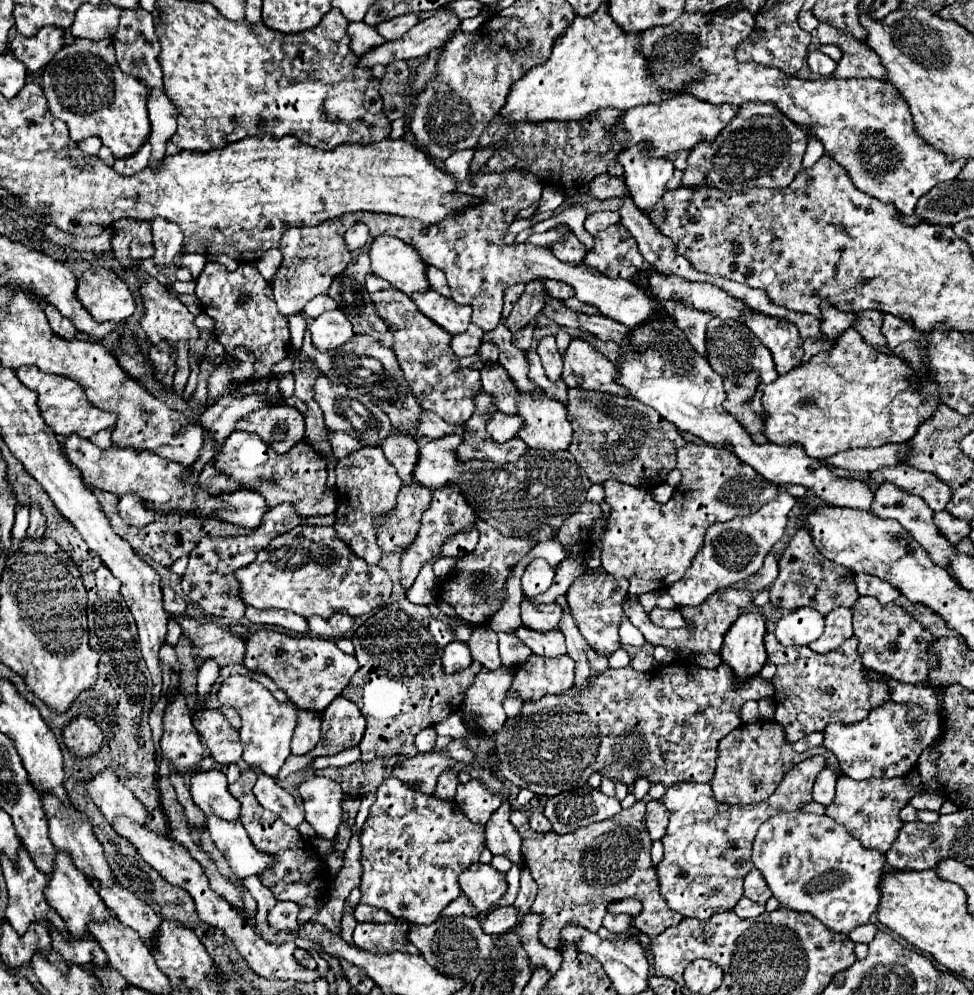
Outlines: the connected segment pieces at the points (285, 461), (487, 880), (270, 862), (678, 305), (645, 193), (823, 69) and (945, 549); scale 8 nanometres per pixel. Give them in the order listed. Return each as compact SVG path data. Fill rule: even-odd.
M234 430L224 440L212 464L216 472L226 474L232 480L236 480L240 486L264 496L268 508L274 508L282 502L290 502L294 510L306 520L308 516L334 514L336 510L334 490L326 488L328 468L324 462L326 460L304 440L300 440L286 454L276 454L270 446L264 446L264 442L256 438L256 434Z
M476 864L464 870L460 874L460 886L478 914L486 914L496 908L508 890L506 876L492 864Z
M216 816L208 818L208 832L216 848L226 858L228 866L238 878L258 876L276 864L274 854L256 850L240 822L224 822Z
M674 300L674 318L676 318L678 326L688 334L688 340L692 342L692 346L696 350L700 350L700 354L704 354L704 350L706 350L706 346L704 346L706 324L714 318L714 314L704 312L704 310L696 310L694 306L688 306L682 300Z
M628 150L628 154L618 156L618 162L624 168L626 186L636 208L644 214L652 212L674 174L672 162L668 158L650 158L646 150Z
M814 50L808 54L808 66L812 72L816 72L820 76L828 76L836 70L836 62L832 58L828 58L826 54L822 54L820 50Z
M882 482L882 484L878 486L878 490L876 490L876 502L872 504L872 508L874 508L874 514L880 516L880 518L898 520L898 522L912 534L912 538L914 538L924 550L930 552L932 562L946 568L948 558L956 552L956 548L954 548L946 538L940 536L938 528L936 528L934 522L932 522L932 514L934 514L934 512L928 510L928 504L924 502L924 498L914 496L914 494L910 494L908 490L902 490L902 488L898 488L898 486L894 486L892 482Z

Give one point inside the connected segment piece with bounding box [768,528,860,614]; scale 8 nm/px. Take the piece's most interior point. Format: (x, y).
(806, 578)

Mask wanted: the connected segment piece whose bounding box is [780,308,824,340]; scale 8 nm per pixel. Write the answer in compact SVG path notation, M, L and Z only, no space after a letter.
M784 308L784 312L780 312L780 318L794 322L800 330L800 336L804 340L808 338L816 338L816 340L824 340L824 334L820 330L820 320L812 318L812 314L802 314L802 312L792 312L788 308Z

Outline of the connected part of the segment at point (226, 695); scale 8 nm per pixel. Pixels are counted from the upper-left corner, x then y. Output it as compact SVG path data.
M242 674L228 676L220 684L216 696L218 696L218 702L222 706L234 708L242 718L240 742L242 742L242 748L244 748L244 754L242 754L244 762L252 768L262 770L264 774L275 777L282 764L286 762L288 754L290 754L296 710L292 706L284 706L284 704L276 702L276 698L260 682L256 682L248 676L242 676Z

